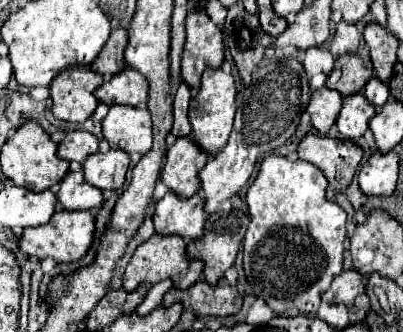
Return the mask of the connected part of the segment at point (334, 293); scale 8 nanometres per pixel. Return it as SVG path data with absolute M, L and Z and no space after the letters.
M350 269L334 277L330 289L322 295L322 299L326 303L344 303L346 307L352 307L354 297L360 293L364 293L364 277Z

